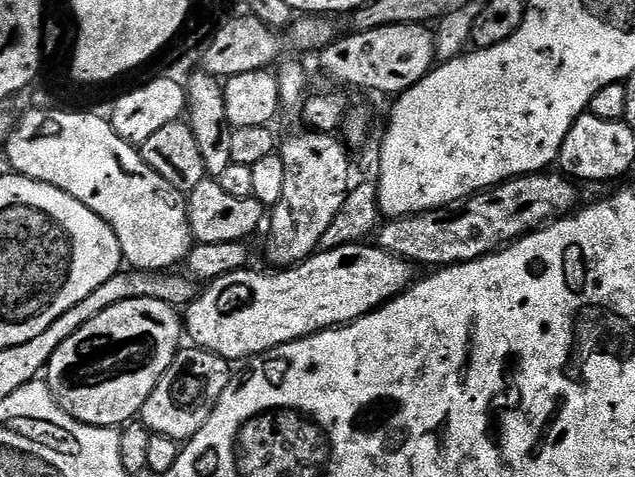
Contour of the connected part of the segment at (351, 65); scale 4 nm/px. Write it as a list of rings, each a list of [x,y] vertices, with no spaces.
[[[384,25],[375,27],[375,31],[350,32],[348,36],[338,36],[315,57],[322,71],[341,85],[400,95],[415,87],[419,79],[435,68],[435,33],[432,28],[423,25]]]

